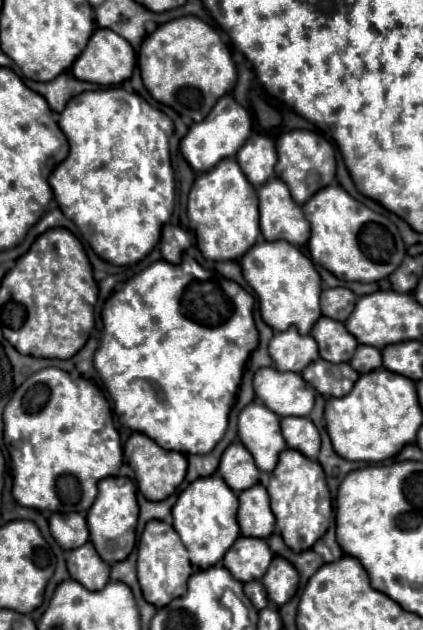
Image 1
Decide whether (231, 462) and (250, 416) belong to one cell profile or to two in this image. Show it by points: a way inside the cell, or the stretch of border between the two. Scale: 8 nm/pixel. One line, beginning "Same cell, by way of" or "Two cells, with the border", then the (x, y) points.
Two cells, with the border (237, 440), (242, 442), (247, 447), (247, 450), (251, 451), (255, 464), (259, 467), (259, 470), (262, 474)

